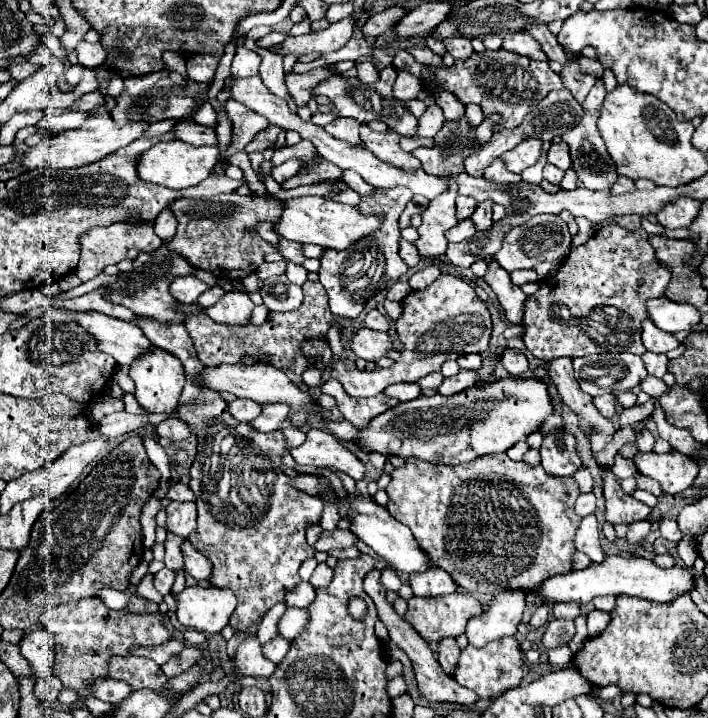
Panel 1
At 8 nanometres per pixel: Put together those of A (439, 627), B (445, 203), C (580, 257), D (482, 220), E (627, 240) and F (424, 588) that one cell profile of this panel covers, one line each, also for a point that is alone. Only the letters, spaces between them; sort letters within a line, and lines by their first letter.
A
B
C E
D
F

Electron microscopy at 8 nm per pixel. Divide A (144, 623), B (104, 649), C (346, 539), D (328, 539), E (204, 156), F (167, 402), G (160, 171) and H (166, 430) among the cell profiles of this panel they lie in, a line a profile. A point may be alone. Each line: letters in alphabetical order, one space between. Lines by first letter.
A B
C D
E G
F
H

